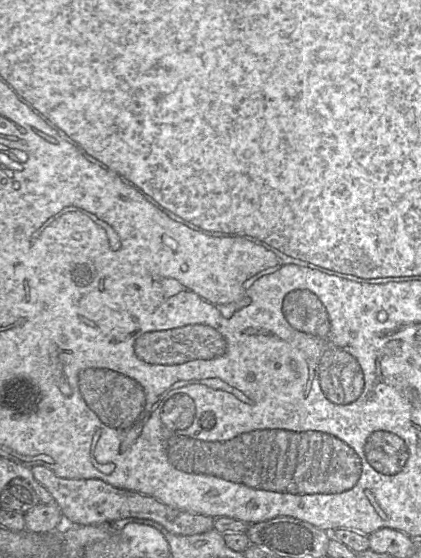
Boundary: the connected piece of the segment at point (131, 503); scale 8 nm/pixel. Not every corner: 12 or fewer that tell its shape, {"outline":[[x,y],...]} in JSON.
{"outline":[[58,477],[35,479],[67,525],[124,518],[155,521],[177,535],[214,529],[214,518],[181,511],[136,491]]}

